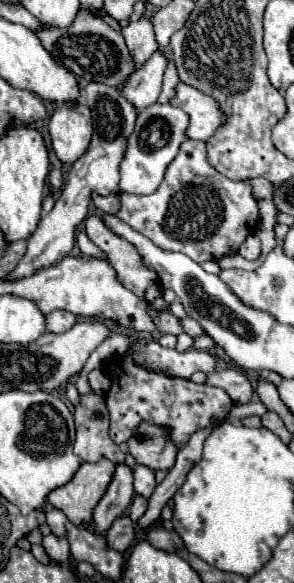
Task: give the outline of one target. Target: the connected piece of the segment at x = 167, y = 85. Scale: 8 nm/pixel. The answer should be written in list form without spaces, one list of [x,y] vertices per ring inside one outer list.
[[[167,54],[167,70],[165,70],[165,76],[163,76],[163,92],[161,92],[161,100],[163,102],[169,102],[173,96],[175,96],[175,88],[179,84],[179,76],[177,76],[177,70],[175,70],[175,64],[173,60],[169,58]]]

